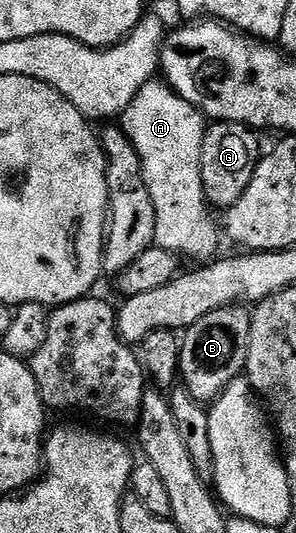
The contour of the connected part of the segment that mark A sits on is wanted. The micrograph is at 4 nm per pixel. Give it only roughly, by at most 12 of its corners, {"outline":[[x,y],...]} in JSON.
{"outline":[[148,82],[119,125],[155,204],[154,243],[209,260],[207,119]]}

